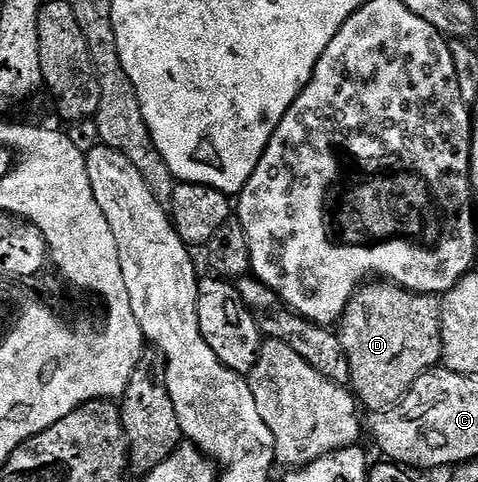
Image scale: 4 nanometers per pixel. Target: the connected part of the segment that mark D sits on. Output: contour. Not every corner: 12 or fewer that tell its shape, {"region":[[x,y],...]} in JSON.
{"region":[[386,280],[337,323],[350,389],[397,405],[440,365],[440,305]]}

